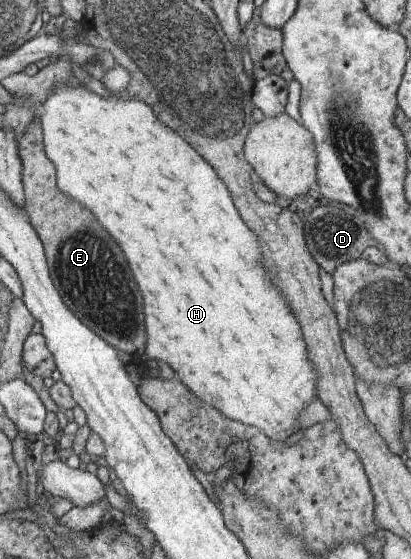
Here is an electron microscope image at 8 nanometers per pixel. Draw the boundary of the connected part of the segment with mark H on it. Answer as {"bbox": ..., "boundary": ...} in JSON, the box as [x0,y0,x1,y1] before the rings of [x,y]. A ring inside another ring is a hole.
{"bbox":[39,83,318,441],"boundary":[[[57,83],[49,97],[43,102],[43,114],[39,115],[41,131],[43,131],[44,150],[47,152],[47,156],[55,164],[56,168],[56,186],[59,187],[60,192],[65,195],[71,196],[72,200],[75,200],[81,206],[85,206],[87,210],[91,210],[95,214],[95,218],[101,222],[101,226],[105,226],[107,234],[111,234],[111,238],[115,242],[121,242],[121,250],[125,250],[125,258],[129,258],[129,266],[133,266],[133,274],[137,274],[137,286],[141,286],[141,294],[145,298],[145,330],[149,330],[149,338],[147,338],[147,346],[145,351],[145,359],[149,361],[162,360],[166,362],[175,371],[176,378],[181,381],[184,386],[188,387],[188,390],[201,401],[210,403],[217,407],[225,416],[233,421],[244,423],[245,425],[256,427],[265,432],[265,435],[269,436],[269,439],[277,439],[279,441],[285,441],[291,436],[296,436],[299,430],[303,430],[300,426],[301,414],[309,408],[310,403],[317,397],[316,383],[318,377],[316,371],[313,369],[312,362],[308,358],[307,344],[304,342],[303,332],[300,330],[300,324],[296,322],[293,317],[292,311],[288,308],[288,304],[284,302],[282,295],[278,292],[277,288],[271,286],[271,278],[267,278],[267,272],[261,268],[259,260],[262,257],[260,247],[258,246],[257,236],[249,228],[245,226],[244,220],[241,220],[235,204],[232,202],[231,192],[228,191],[228,187],[224,184],[219,175],[216,174],[215,168],[211,167],[201,155],[199,155],[179,134],[176,134],[171,128],[168,128],[164,123],[161,123],[157,115],[152,112],[152,108],[147,103],[139,102],[136,99],[121,99],[114,94],[109,98],[103,98],[99,94],[89,92],[85,86],[73,87],[71,85]]]}

